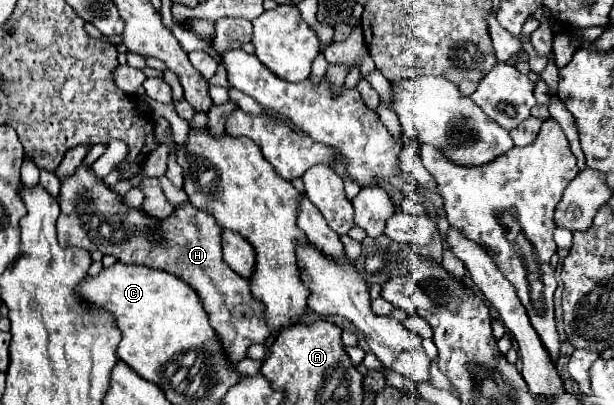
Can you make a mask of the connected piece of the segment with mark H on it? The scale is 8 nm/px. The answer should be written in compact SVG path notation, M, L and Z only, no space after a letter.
M78 166L74 176L68 176L62 180L58 202L62 202L62 210L60 210L62 214L58 216L58 242L62 248L76 246L76 248L84 248L90 252L98 250L102 254L114 256L118 262L142 264L142 266L166 270L170 274L176 274L184 282L188 282L200 296L200 302L210 316L210 326L214 328L220 340L220 346L230 362L234 360L236 364L242 358L246 358L246 348L250 344L264 344L268 340L270 330L264 322L262 306L260 302L252 298L248 290L248 282L240 278L234 270L230 270L230 266L222 260L222 244L220 244L222 228L216 224L216 220L210 214L196 210L190 202L178 206L176 212L168 220L156 220L156 218L142 214L140 210L128 210L122 206L122 198L114 194L108 186L104 186L102 180L96 178L92 170L86 166Z

